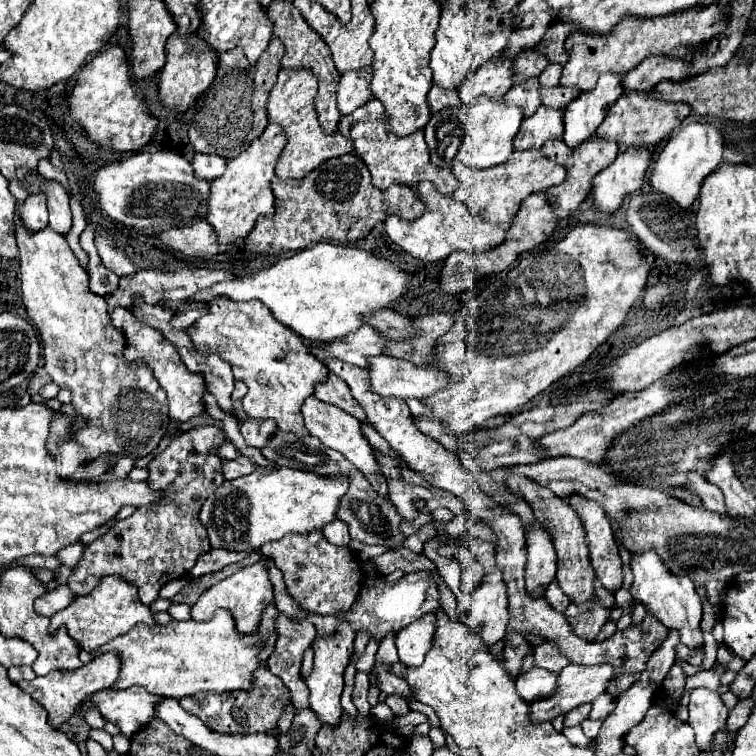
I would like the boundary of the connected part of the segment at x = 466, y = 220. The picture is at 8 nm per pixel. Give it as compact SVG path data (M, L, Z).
M424 180L422 184L418 184L416 194L422 202L426 202L428 210L414 222L402 220L398 216L388 216L386 234L402 250L412 254L414 258L420 258L422 262L446 260L446 256L452 254L454 250L468 250L468 252L490 250L498 246L506 238L506 232L510 230L508 224L488 224L486 220L482 220L482 216L478 214L472 216L466 204L462 204L460 200L454 200L450 194L440 194L438 188L430 184L430 180Z

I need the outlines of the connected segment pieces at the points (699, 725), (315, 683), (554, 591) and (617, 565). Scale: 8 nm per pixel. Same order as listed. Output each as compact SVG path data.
M692 688L688 702L688 724L696 732L696 744L700 750L708 750L712 744L712 738L718 730L726 730L726 718L728 708L720 694L710 688Z
M340 620L338 628L330 636L316 636L310 644L314 650L314 670L312 676L306 680L310 688L310 708L316 712L320 722L324 724L338 724L342 706L340 706L340 696L344 690L344 670L348 666L350 654L352 654L352 644L354 644L354 628L350 628L348 620Z
M556 578L552 580L552 584L548 584L548 588L546 588L544 596L546 596L548 604L550 604L556 612L560 612L560 614L564 614L564 612L566 612L568 604L570 604L570 598L562 592L562 588L560 588L560 584L558 584L558 580L556 580Z
M570 494L568 502L584 522L594 572L598 574L606 590L618 590L622 584L622 560L618 556L616 540L606 512L594 500L586 500L578 494Z

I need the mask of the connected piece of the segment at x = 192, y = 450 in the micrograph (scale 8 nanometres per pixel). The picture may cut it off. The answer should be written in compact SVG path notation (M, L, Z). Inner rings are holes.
M198 426L198 428L184 432L160 456L156 456L156 460L152 460L148 464L148 470L150 470L148 484L154 490L164 492L162 500L158 504L148 504L148 506L138 508L130 518L116 522L108 534L100 536L92 544L88 544L84 550L84 558L74 568L74 574L68 580L70 590L78 596L86 596L86 592L90 592L90 588L94 588L94 584L98 584L98 580L102 580L102 576L122 576L128 584L134 584L138 588L140 600L144 604L152 604L158 598L158 592L164 584L168 584L170 580L176 580L180 576L186 576L192 570L192 566L196 564L198 554L210 550L210 540L208 540L204 524L198 520L198 512L200 512L202 504L206 502L206 498L218 486L224 484L222 458L218 456L218 448L224 442L226 442L226 434L218 426Z

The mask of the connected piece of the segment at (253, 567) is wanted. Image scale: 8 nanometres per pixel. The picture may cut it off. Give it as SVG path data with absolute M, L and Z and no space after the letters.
M262 558L256 564L250 564L242 570L238 570L236 574L224 578L222 582L210 586L200 596L200 600L192 606L192 618L198 622L206 622L206 620L212 620L212 616L218 608L228 608L236 616L238 630L248 634L248 632L254 632L258 628L258 624L262 622L262 612L266 610L266 604L270 604L270 600L274 600L274 586L268 576L268 560Z

